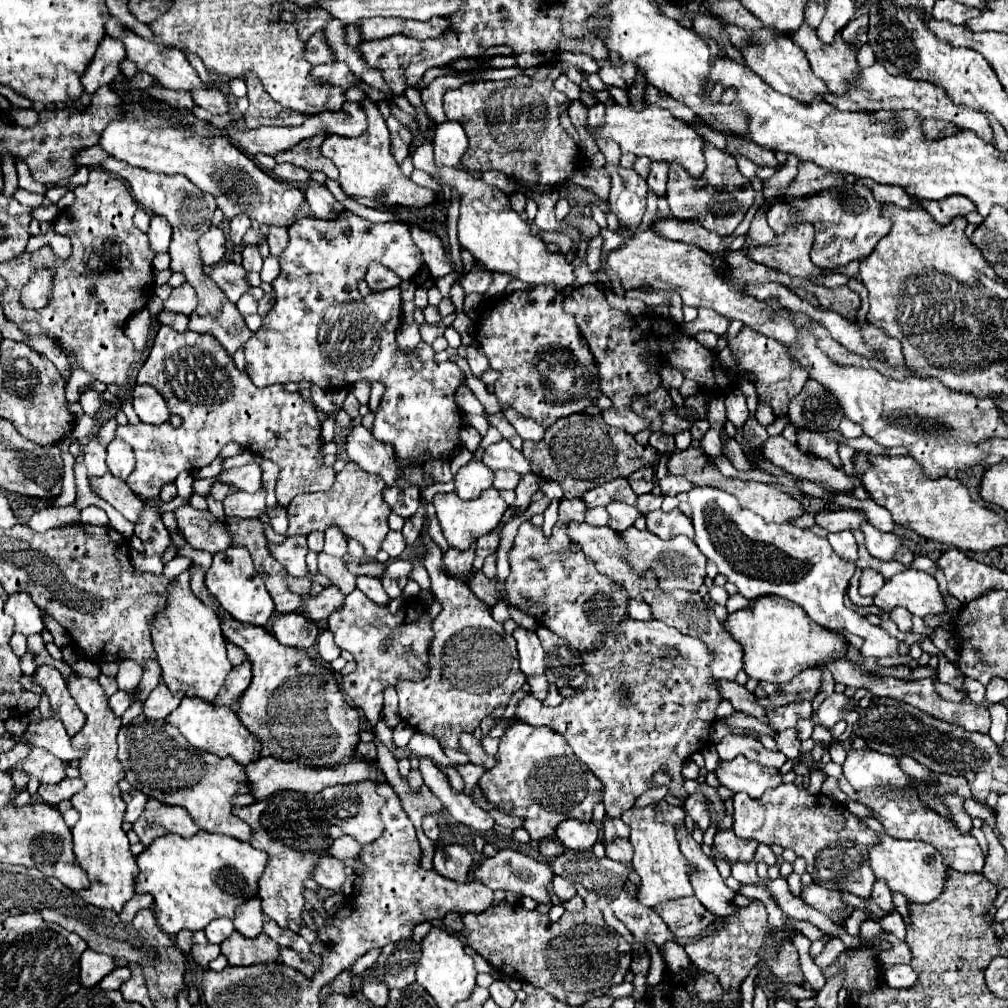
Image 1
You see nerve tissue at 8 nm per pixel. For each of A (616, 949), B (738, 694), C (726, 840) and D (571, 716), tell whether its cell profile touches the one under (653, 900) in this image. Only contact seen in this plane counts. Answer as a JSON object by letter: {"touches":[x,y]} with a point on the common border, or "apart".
{"A":"apart","B":"apart","C":"apart","D":{"touches":[625,810]}}

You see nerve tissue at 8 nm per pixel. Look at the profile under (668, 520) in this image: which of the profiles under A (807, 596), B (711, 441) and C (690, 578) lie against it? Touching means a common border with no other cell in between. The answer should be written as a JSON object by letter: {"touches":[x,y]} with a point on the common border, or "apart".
{"A":{"touches":[693,527]},"B":"apart","C":{"touches":[670,537]}}

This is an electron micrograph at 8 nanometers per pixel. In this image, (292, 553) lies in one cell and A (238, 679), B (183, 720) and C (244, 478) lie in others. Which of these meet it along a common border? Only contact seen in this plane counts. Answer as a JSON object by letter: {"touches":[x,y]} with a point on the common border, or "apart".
{"A":"apart","B":"apart","C":"apart"}

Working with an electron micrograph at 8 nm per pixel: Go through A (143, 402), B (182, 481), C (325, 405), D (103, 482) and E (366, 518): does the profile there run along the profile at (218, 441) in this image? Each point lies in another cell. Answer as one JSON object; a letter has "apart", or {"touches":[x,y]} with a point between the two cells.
{"A":{"touches":[164,402]},"B":{"touches":[181,472]},"C":{"touches":[315,407]},"D":{"touches":[134,491]},"E":{"touches":[313,492]}}

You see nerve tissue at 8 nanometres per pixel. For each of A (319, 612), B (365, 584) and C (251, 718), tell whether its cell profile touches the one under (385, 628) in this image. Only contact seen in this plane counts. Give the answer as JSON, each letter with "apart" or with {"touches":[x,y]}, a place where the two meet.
{"A":{"touches":[339,608]},"B":{"touches":[369,597]},"C":{"touches":[347,698]}}

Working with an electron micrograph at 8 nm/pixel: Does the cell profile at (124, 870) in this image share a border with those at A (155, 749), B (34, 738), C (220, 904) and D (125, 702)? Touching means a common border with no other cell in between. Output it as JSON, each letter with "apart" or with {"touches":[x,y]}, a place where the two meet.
{"A":{"touches":[117,754]},"B":{"touches":[77,749]},"C":{"touches":[137,874]},"D":{"touches":[112,709]}}

